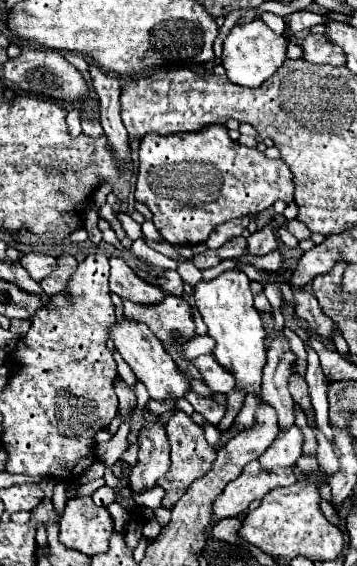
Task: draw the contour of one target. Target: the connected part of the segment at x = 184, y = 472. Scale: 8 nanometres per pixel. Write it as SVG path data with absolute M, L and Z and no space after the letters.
M175 411L171 415L171 419L167 421L165 429L167 429L167 437L169 437L169 443L171 443L171 469L167 471L167 475L163 475L159 479L159 485L165 489L165 497L161 501L161 507L173 509L173 505L183 497L183 493L187 491L187 487L193 481L197 481L203 475L207 475L207 471L211 471L217 453L205 441L203 429L197 423L193 423L193 419L189 415L185 415L183 411Z

